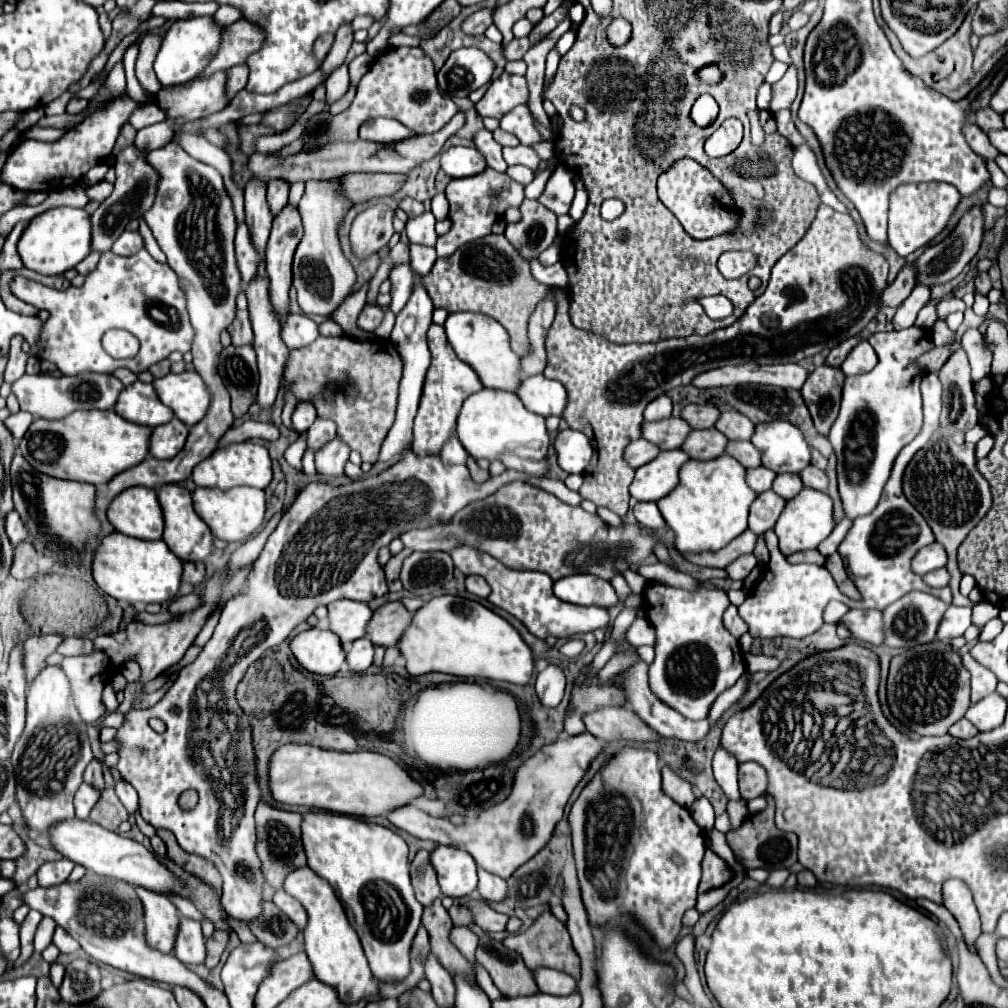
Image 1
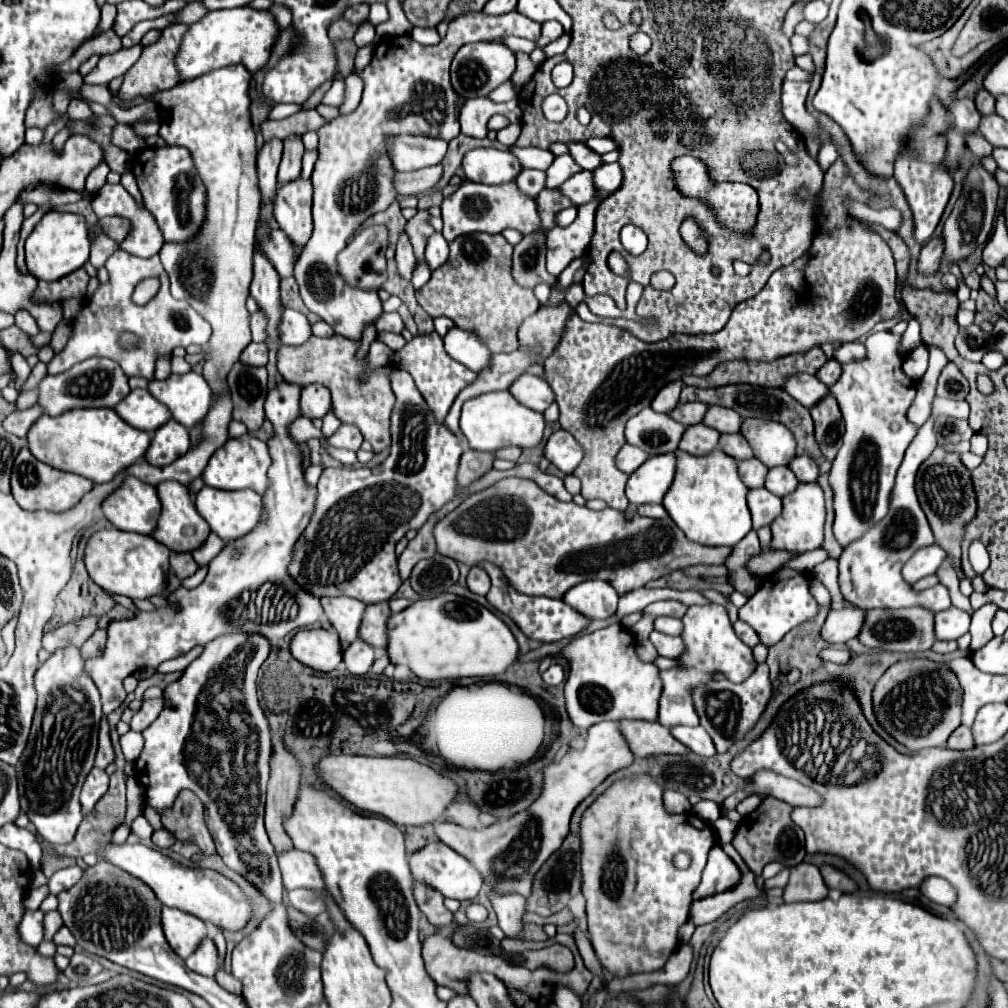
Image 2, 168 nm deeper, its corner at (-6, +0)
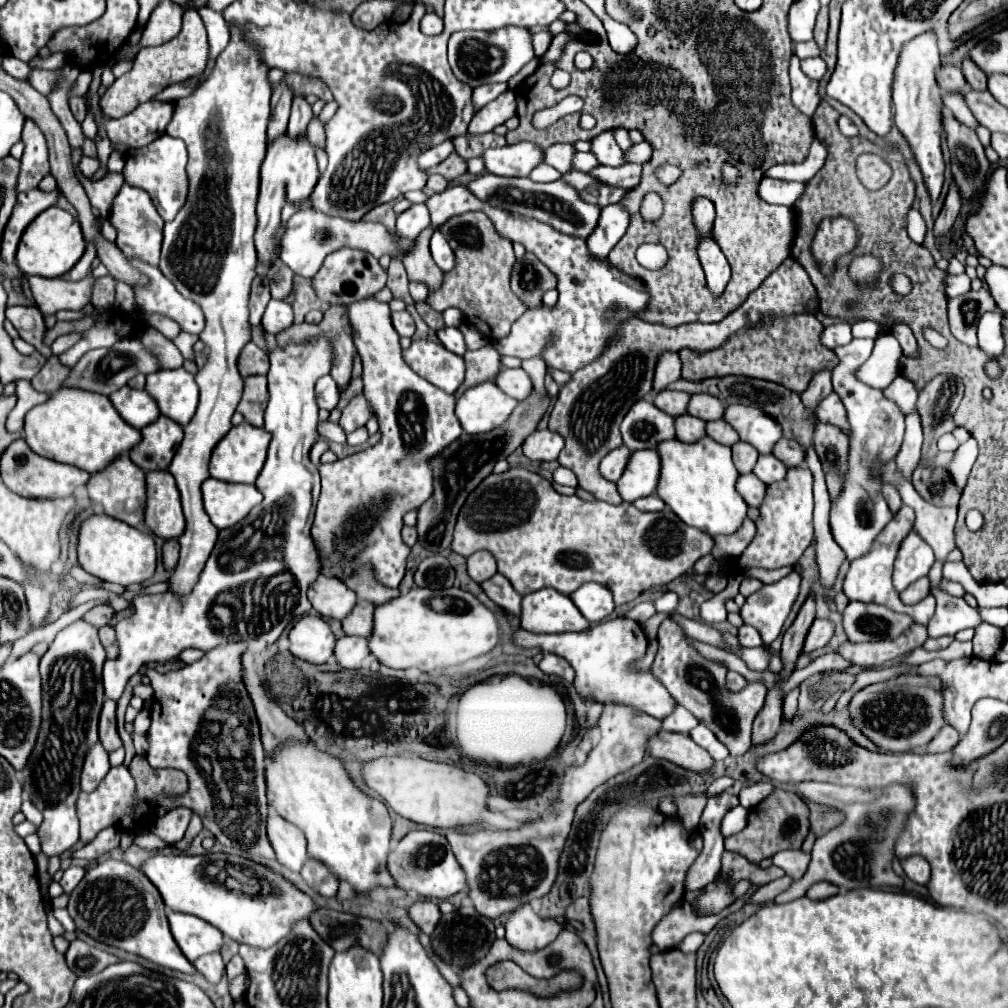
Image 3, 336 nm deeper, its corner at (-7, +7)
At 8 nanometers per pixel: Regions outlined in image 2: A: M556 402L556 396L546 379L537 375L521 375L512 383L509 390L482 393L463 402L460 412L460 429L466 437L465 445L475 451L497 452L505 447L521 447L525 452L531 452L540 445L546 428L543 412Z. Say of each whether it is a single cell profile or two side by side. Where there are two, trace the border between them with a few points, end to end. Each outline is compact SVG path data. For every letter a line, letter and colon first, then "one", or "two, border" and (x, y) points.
A: two, border (509, 390), (522, 405), (542, 413)

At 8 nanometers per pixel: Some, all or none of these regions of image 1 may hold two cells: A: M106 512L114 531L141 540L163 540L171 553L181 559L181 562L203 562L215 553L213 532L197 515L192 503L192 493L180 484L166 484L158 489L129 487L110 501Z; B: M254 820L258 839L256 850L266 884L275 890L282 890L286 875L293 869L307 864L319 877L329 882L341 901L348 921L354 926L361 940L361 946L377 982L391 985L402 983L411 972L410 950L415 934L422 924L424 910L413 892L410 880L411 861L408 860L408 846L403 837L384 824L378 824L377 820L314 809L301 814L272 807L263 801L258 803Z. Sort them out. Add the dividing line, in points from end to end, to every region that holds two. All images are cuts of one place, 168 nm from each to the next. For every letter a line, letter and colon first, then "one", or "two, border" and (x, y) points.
A: two, border (157, 489), (156, 494), (163, 519), (162, 539)
B: two, border (303, 814), (300, 820), (300, 838), (306, 863)

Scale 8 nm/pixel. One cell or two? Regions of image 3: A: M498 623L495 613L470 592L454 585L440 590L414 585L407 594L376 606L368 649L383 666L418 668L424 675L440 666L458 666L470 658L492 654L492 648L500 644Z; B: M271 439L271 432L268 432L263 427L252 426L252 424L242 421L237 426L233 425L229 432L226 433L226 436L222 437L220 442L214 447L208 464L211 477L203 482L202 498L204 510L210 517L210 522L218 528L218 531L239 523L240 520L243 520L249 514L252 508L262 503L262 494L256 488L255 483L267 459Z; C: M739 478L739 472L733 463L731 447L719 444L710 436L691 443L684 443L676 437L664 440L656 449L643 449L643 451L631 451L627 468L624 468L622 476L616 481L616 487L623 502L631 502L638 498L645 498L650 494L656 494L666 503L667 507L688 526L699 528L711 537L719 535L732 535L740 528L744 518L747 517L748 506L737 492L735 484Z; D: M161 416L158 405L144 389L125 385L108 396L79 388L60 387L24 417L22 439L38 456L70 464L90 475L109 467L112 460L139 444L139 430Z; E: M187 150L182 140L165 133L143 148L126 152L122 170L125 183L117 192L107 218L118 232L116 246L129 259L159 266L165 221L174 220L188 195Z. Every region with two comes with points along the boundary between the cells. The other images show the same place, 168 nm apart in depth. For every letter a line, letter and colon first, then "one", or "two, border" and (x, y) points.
A: one
B: two, border (210, 477), (232, 482), (254, 485)
C: two, border (656, 449), (659, 458), (659, 475), (655, 485), (655, 492)
D: two, border (109, 397), (109, 401), (117, 413), (138, 431)
E: two, border (124, 183), (141, 187), (147, 193), (157, 213), (164, 221)

